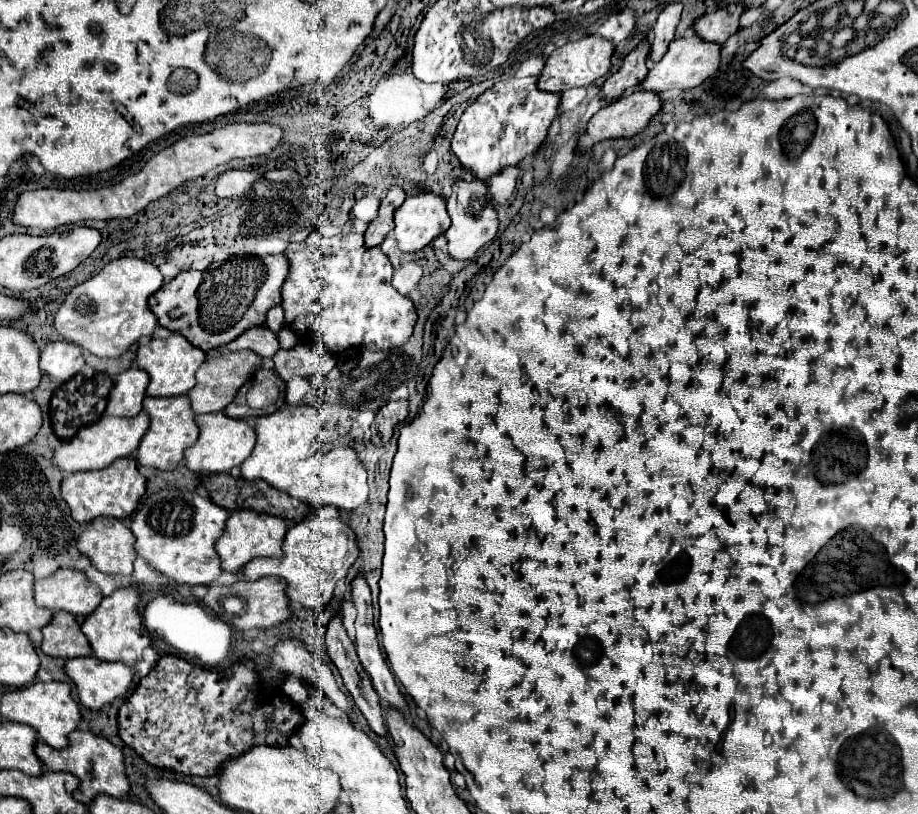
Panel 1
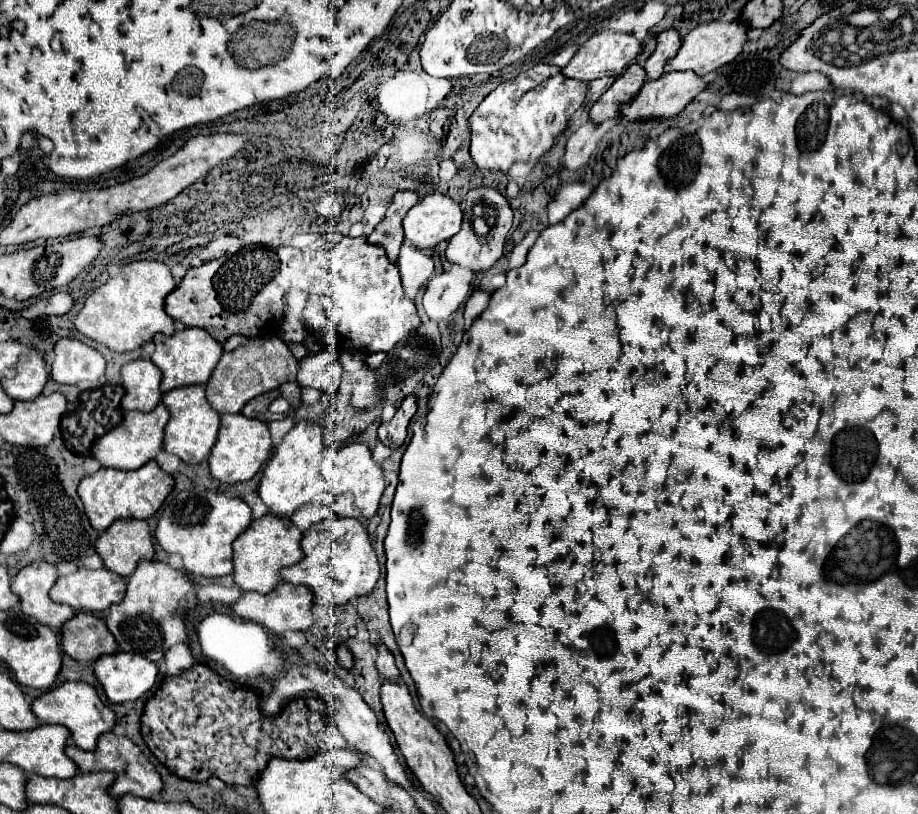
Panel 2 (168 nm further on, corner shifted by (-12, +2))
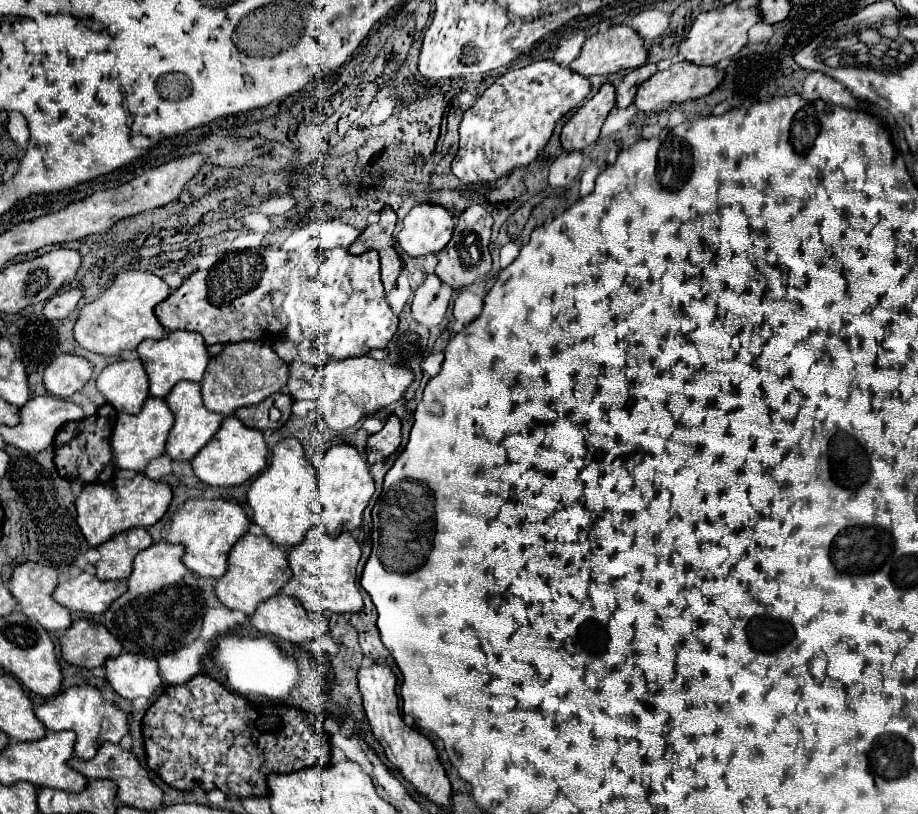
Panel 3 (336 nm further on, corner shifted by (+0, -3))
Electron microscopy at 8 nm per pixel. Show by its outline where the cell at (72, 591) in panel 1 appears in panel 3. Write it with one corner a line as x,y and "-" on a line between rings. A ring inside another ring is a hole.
81,572
79,576
61,582
55,588
53,598
61,606
69,608
71,612
85,612
85,614
101,616
125,592
127,592
125,580
103,582
93,574

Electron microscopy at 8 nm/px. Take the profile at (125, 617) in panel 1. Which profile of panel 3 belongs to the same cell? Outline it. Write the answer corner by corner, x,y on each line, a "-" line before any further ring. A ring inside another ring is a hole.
157,542
141,550
135,558
133,574
129,576
127,592
111,604
105,614
107,630
123,642
125,652
159,658
189,646
201,632
205,600
199,580
183,564
183,544

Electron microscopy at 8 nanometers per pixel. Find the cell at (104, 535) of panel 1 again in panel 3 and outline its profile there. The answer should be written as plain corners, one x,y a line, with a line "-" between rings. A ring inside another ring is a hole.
125,530
97,546
101,560
95,564
99,580
127,580
133,572
133,558
153,544
147,530

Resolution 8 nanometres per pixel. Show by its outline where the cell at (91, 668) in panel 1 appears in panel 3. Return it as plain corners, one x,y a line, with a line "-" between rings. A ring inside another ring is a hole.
121,654
117,658
109,658
105,670
113,690
129,700
149,698
159,686
163,686
157,660
143,654

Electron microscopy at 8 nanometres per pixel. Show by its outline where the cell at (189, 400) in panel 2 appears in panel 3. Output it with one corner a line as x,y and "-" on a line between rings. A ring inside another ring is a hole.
183,380
183,382
175,384
175,388
167,394
165,400
175,414
175,424
167,438
167,454
173,460
191,460
211,440
211,436
219,430
225,416
219,412
209,412
205,408
203,398
201,398
201,384
197,384
197,382

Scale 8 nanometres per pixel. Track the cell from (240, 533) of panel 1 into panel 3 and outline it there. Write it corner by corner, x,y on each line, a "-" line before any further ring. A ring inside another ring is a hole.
245,534
233,546
229,554
229,570
225,572
225,576
217,580
215,594
219,602
223,602
229,610
239,610
245,616
251,616
263,600
279,594
289,580
291,580
291,568
287,564
285,550
271,544
271,540
267,540
265,534
261,536

